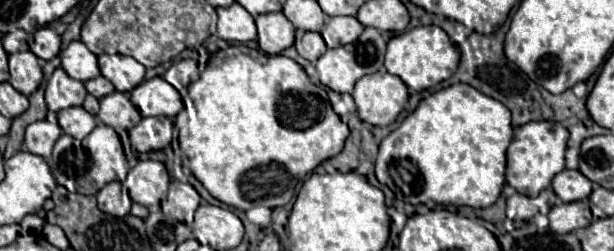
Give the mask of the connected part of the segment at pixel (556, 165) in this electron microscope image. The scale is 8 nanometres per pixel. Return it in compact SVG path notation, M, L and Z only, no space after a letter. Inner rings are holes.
M539 120L539 122L527 122L523 126L515 128L513 140L507 148L507 184L511 184L517 192L525 196L537 196L541 190L545 190L553 176L565 170L565 150L567 150L569 130L561 122L553 120Z

